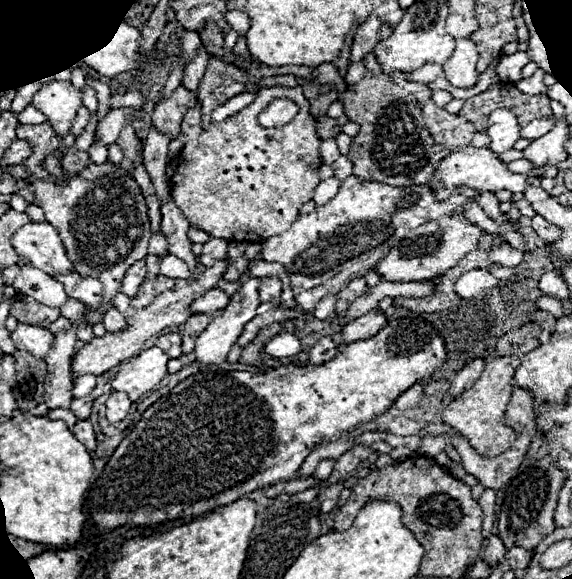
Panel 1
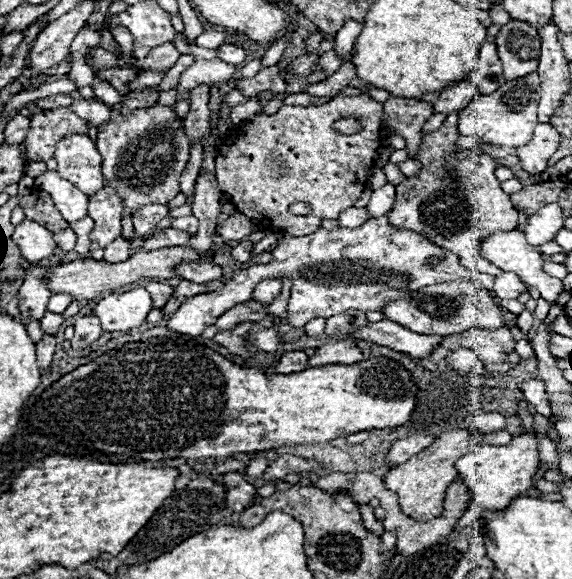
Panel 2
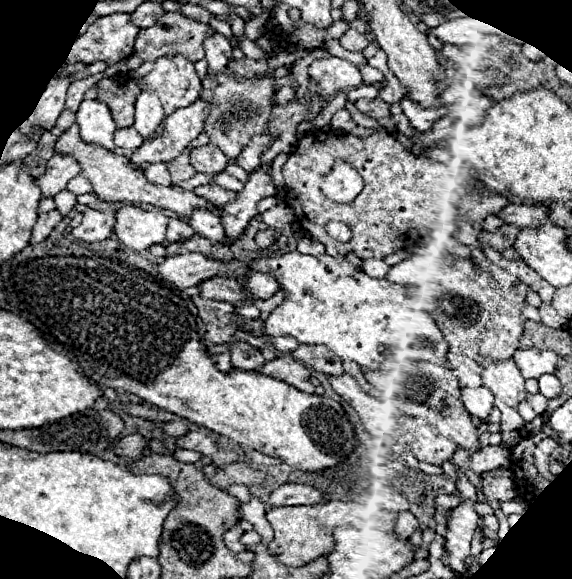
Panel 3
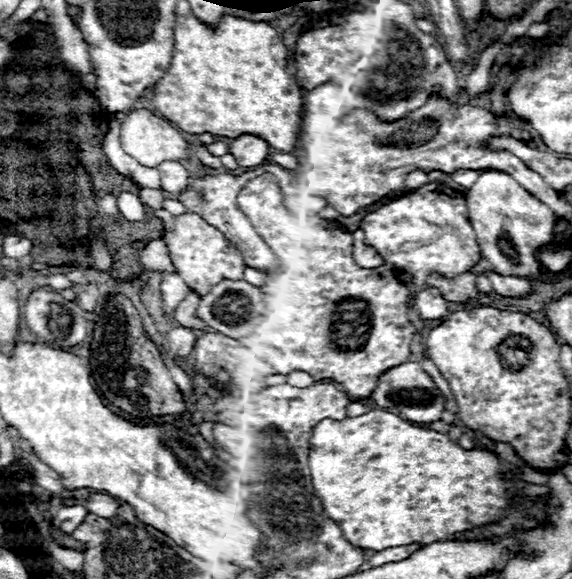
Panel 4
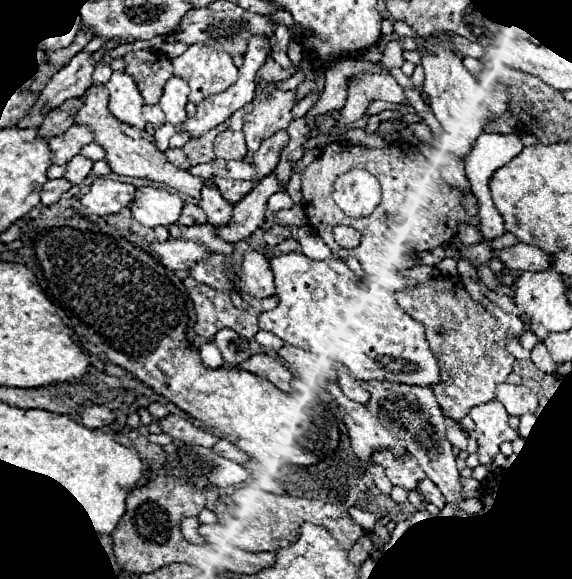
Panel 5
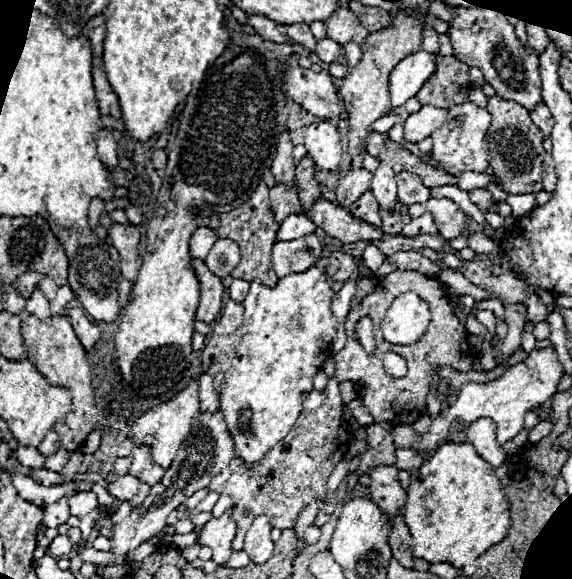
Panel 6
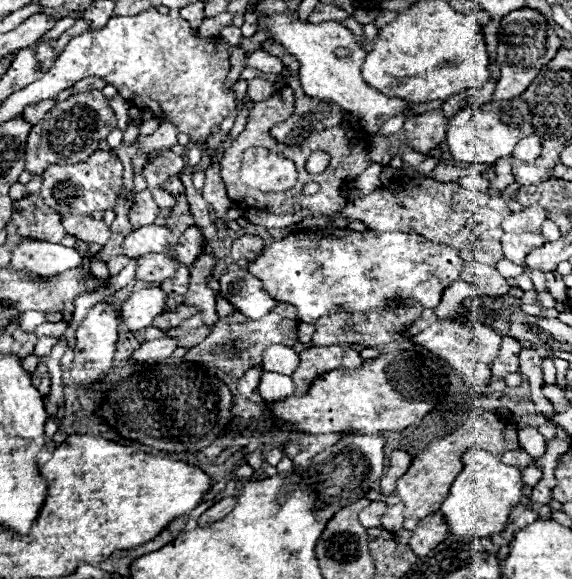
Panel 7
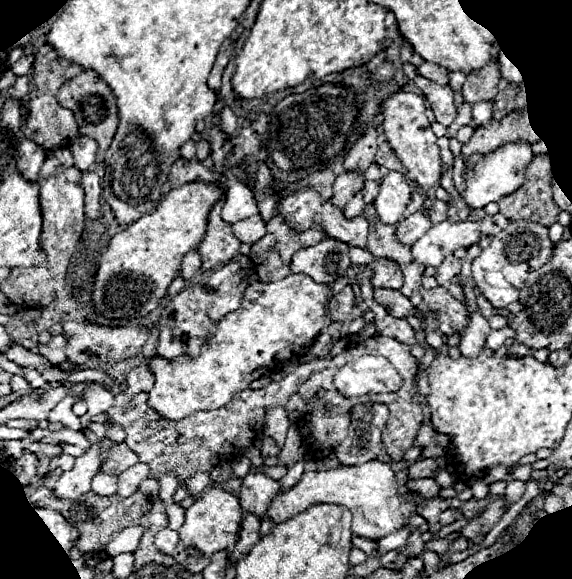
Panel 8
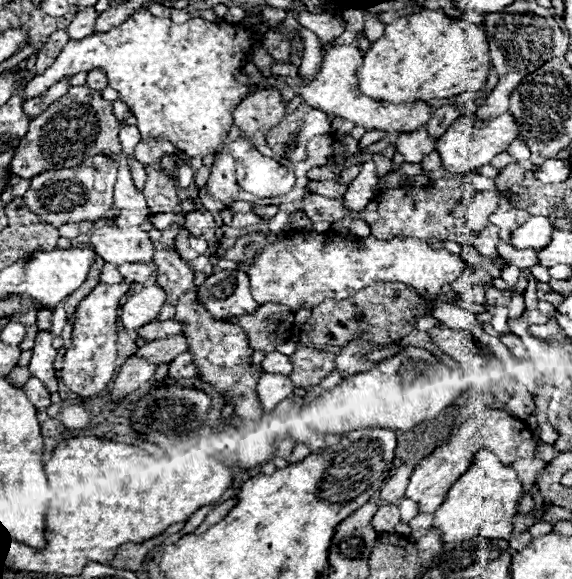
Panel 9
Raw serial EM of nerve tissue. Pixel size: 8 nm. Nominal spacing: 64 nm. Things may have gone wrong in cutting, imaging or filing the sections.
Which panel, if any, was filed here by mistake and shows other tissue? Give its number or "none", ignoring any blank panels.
4

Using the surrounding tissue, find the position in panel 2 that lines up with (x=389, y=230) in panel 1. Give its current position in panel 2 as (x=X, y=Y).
(x=404, y=275)

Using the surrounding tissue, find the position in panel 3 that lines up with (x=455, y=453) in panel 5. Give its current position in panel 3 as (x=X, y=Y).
(x=479, y=422)

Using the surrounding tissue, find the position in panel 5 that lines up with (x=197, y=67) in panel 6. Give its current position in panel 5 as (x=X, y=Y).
(x=43, y=303)

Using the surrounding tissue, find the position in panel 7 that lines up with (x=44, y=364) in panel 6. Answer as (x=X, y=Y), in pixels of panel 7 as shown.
(x=445, y=487)

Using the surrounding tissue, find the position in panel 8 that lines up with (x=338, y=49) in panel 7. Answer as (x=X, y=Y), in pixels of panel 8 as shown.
(x=378, y=518)

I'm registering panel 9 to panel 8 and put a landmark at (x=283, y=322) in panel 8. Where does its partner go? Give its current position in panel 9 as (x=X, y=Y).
(x=301, y=265)

